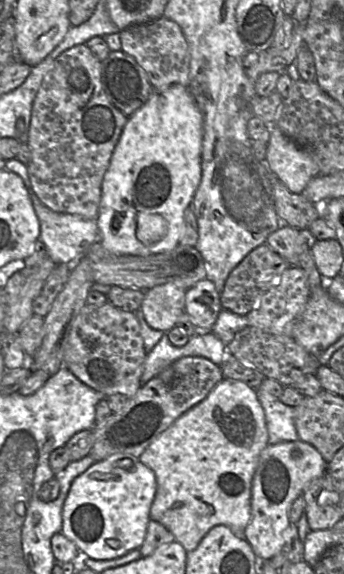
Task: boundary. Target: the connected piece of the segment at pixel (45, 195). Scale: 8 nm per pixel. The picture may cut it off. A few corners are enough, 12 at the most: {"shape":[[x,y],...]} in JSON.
{"shape":[[86,44],[44,76],[28,134],[32,188],[96,220],[128,117]]}

